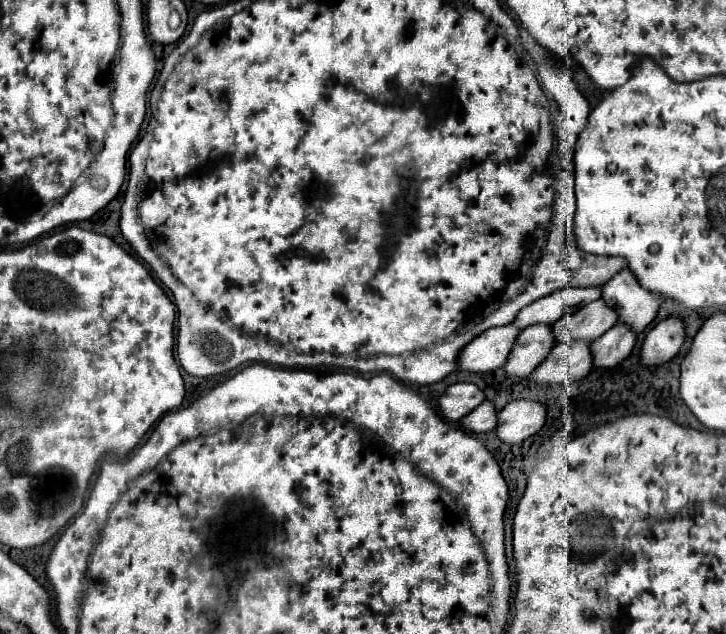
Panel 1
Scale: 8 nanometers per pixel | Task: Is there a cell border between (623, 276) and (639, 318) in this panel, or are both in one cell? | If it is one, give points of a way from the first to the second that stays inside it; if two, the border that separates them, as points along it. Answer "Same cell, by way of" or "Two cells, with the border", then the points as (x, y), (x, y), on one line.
Same cell, by way of (636, 291)

